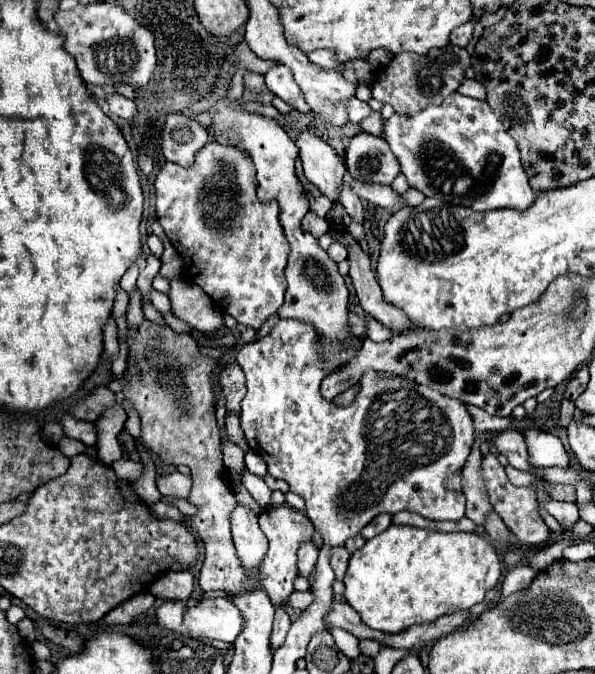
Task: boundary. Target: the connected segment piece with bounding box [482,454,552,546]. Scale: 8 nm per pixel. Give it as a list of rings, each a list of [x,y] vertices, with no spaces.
[[[488,454],[482,458],[482,476],[486,480],[488,494],[490,494],[496,514],[510,528],[510,532],[516,536],[516,540],[520,544],[530,544],[530,546],[546,544],[546,540],[552,536],[552,532],[548,530],[548,526],[544,524],[542,516],[538,512],[536,489],[533,486],[518,487],[510,484],[510,480],[504,472],[504,466],[498,462],[498,458],[494,454]]]

